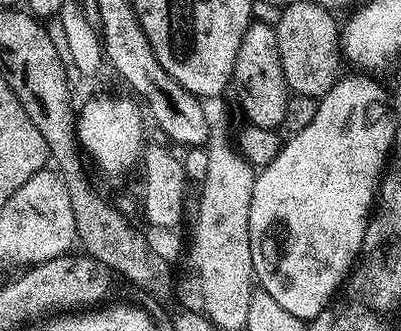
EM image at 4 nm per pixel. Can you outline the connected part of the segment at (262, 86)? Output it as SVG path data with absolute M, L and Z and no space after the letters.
M256 20L250 22L235 56L231 86L234 91L237 89L237 102L248 125L272 130L283 127L283 115L287 112L291 91L283 76L283 64L279 64L279 40L274 27Z

